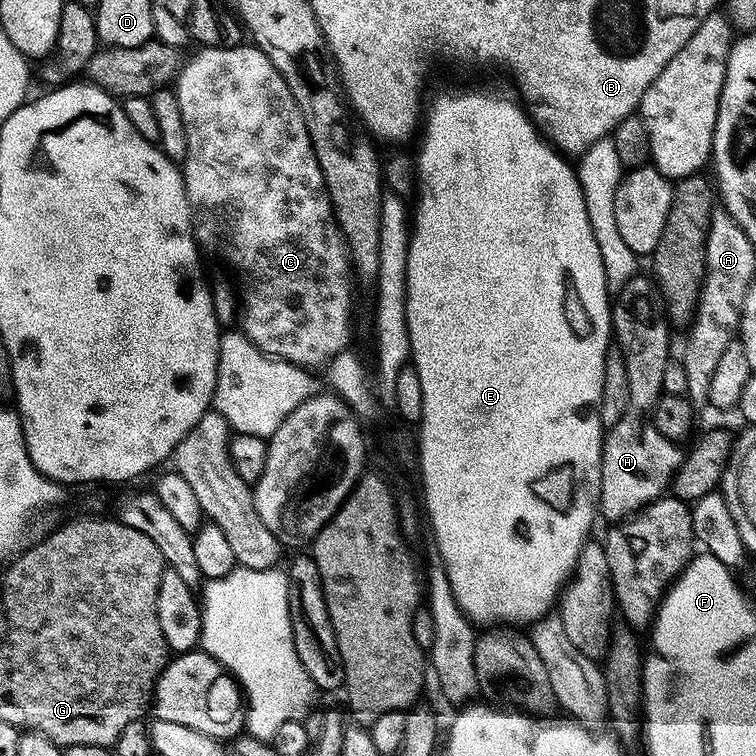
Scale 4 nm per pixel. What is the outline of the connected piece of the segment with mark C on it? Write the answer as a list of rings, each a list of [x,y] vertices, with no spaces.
[[[245,42],[236,48],[201,47],[200,53],[192,61],[185,63],[179,76],[174,81],[174,91],[178,98],[178,107],[182,109],[182,122],[186,130],[186,158],[182,162],[184,189],[188,205],[192,211],[192,222],[197,245],[205,253],[220,256],[220,260],[228,268],[236,271],[236,280],[240,283],[238,292],[238,324],[239,331],[260,352],[278,360],[288,360],[302,368],[315,369],[315,364],[327,365],[349,347],[348,339],[352,336],[352,280],[354,269],[348,258],[348,246],[340,234],[332,214],[332,203],[322,178],[322,170],[318,166],[318,158],[314,154],[314,146],[310,142],[310,134],[306,130],[306,122],[278,70],[262,54],[262,50]]]

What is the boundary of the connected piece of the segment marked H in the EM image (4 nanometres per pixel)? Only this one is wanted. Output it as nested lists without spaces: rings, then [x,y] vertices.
[[[638,274],[626,282],[611,301],[614,344],[626,362],[626,378],[630,382],[630,406],[616,425],[607,429],[600,460],[598,512],[612,524],[659,499],[684,460],[681,445],[658,434],[651,418],[652,408],[663,393],[663,374],[670,363],[670,325],[664,310],[664,297],[655,279],[645,276]]]

